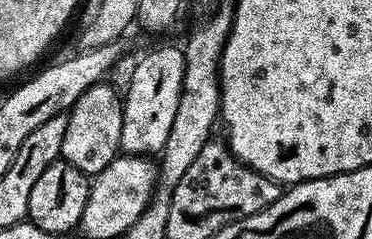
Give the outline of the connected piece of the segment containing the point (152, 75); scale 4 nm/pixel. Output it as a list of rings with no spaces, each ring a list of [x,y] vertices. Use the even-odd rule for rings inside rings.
[[[179,45],[160,46],[139,59],[134,80],[122,98],[124,119],[120,148],[125,155],[156,156],[163,151],[166,136],[170,136],[170,124],[174,124],[174,112],[178,112],[183,79],[184,51]]]

